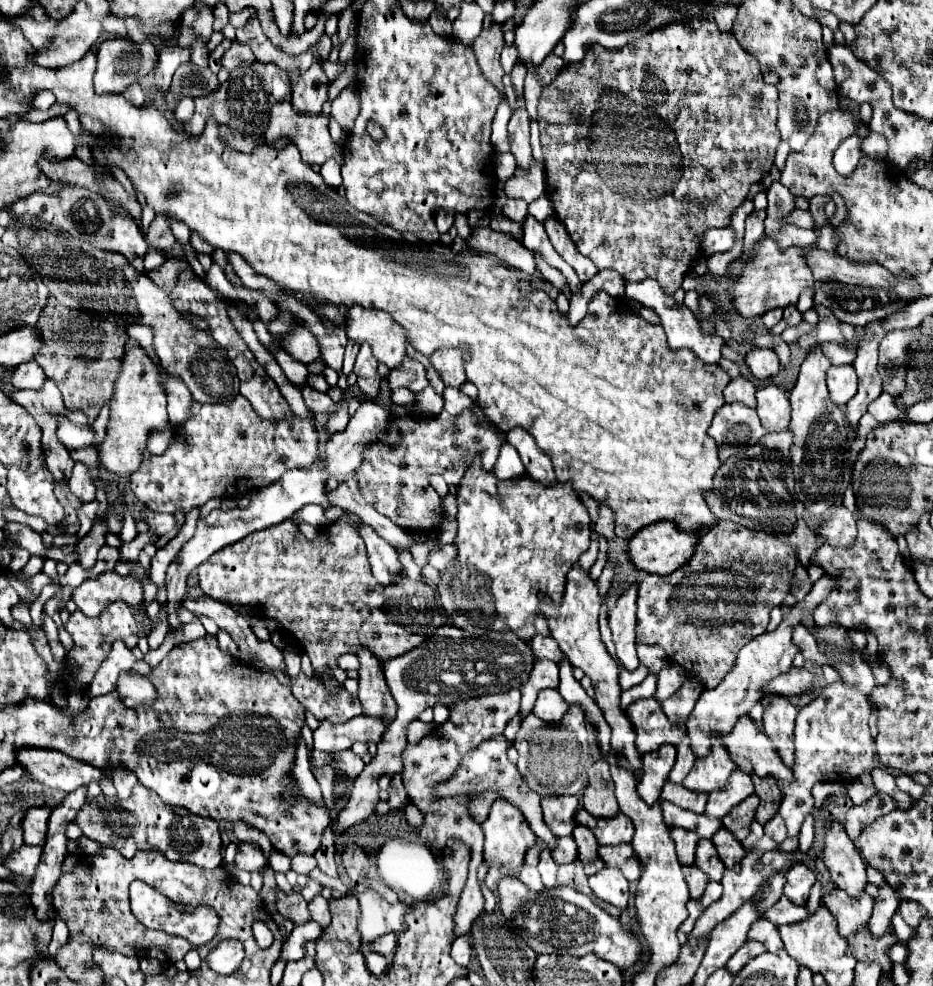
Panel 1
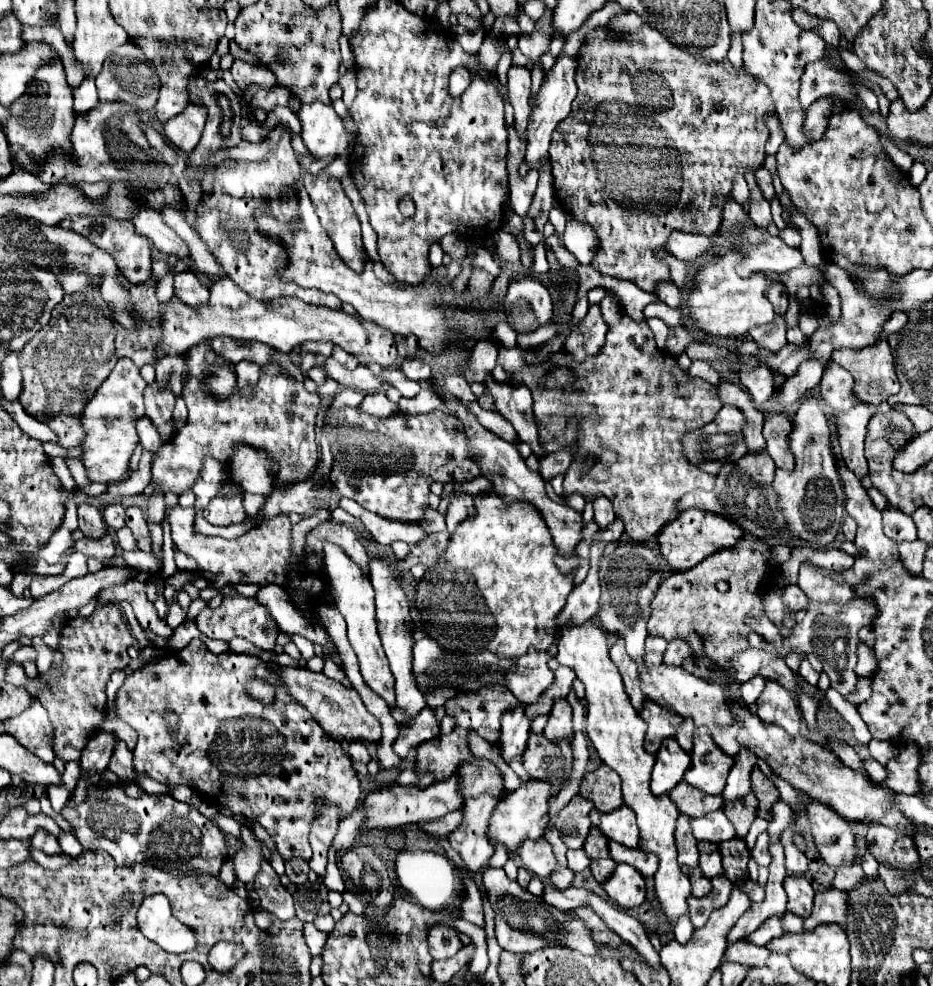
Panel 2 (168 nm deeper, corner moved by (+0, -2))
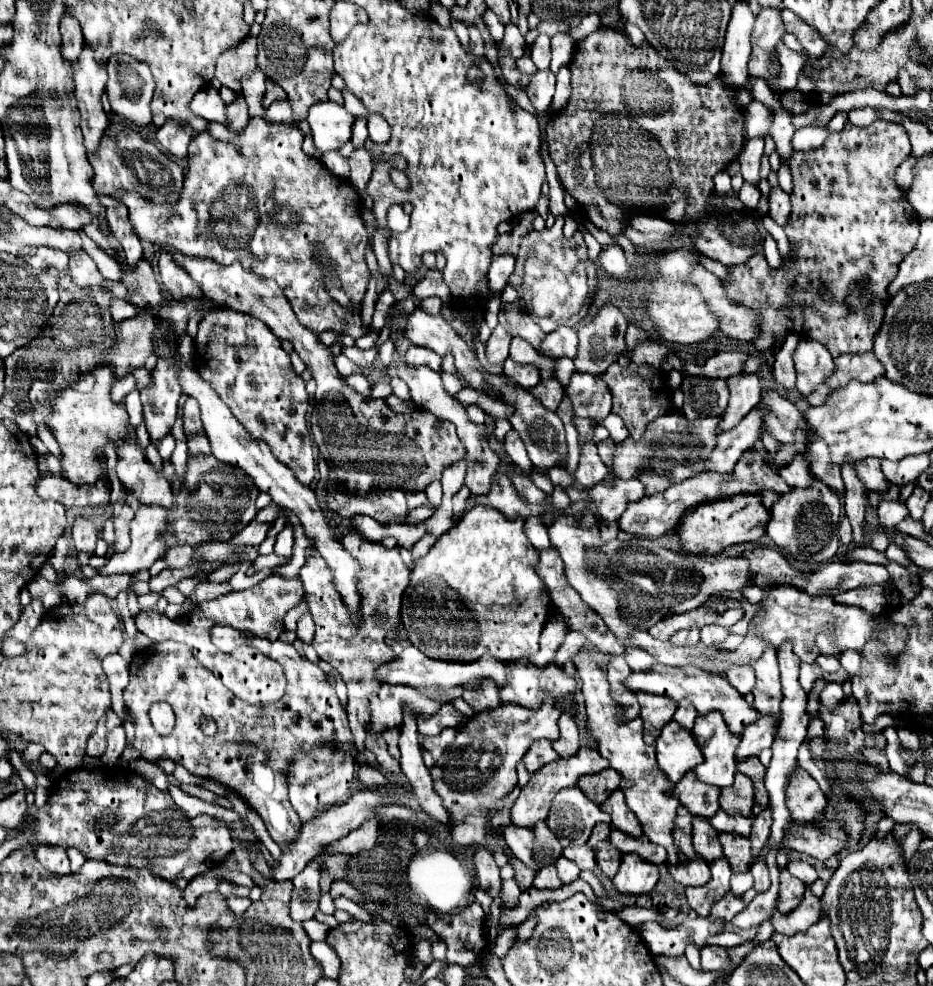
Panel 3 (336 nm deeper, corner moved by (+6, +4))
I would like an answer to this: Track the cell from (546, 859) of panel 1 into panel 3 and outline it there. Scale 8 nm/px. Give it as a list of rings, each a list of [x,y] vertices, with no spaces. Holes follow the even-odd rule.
[[[506,825],[502,829],[502,835],[508,843],[508,847],[512,849],[512,853],[528,867],[538,871],[538,865],[532,861],[532,845],[534,845],[534,833],[526,827],[518,827],[518,825]]]

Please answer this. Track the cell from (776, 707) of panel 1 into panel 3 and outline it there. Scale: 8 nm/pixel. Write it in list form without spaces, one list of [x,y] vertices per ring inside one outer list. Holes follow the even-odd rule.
[[[768,645],[762,653],[762,657],[752,665],[756,673],[756,683],[752,689],[754,695],[754,709],[758,709],[760,715],[780,715],[780,701],[782,701],[782,689],[780,689],[780,671],[778,671],[778,653],[776,647]]]

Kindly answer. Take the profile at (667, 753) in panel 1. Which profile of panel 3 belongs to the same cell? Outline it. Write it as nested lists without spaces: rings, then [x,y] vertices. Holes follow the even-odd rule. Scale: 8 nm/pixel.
[[[670,721],[662,729],[656,741],[656,757],[660,769],[674,783],[678,783],[686,771],[704,761],[702,749],[698,749],[694,735],[688,729],[682,729],[676,721]]]

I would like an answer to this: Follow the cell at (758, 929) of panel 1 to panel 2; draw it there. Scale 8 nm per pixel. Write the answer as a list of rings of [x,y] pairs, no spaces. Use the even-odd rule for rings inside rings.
[[[740,939],[732,947],[728,947],[726,957],[728,957],[728,961],[734,961],[734,963],[762,967],[768,961],[770,951],[768,951],[768,947],[754,947],[754,943]]]

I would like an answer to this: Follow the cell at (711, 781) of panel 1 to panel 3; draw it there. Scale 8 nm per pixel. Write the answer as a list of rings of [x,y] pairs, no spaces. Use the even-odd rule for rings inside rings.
[[[720,713],[698,717],[692,733],[706,757],[704,763],[694,769],[698,779],[708,785],[730,787],[736,775],[734,749],[742,737],[726,729],[726,721],[722,721]]]

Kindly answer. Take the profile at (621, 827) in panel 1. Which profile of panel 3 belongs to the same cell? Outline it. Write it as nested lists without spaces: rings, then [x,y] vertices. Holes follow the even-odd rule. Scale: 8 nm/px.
[[[616,789],[610,799],[610,815],[612,815],[612,825],[618,827],[620,831],[624,831],[626,835],[632,837],[640,837],[642,835],[642,825],[638,821],[638,817],[634,817],[634,813],[628,809],[626,801],[624,801],[624,793],[620,789]]]

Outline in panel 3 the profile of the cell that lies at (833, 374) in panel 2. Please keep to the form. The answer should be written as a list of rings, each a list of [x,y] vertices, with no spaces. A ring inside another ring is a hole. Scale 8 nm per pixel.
[[[802,339],[794,353],[796,369],[796,389],[802,395],[810,395],[820,383],[824,383],[834,373],[834,359],[828,349],[812,339]]]

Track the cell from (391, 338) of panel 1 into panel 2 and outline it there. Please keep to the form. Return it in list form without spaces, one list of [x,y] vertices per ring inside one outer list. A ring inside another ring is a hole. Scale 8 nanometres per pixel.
[[[222,277],[220,281],[210,285],[210,301],[206,305],[192,309],[174,297],[168,301],[164,315],[166,315],[166,323],[164,323],[164,335],[158,343],[158,353],[156,353],[158,357],[172,355],[172,353],[184,355],[192,345],[198,345],[204,339],[226,335],[226,337],[260,341],[282,353],[290,353],[296,345],[304,341],[330,341],[346,349],[350,355],[354,355],[362,365],[378,363],[382,367],[394,367],[400,361],[396,353],[394,335],[384,327],[376,327],[376,323],[368,323],[366,319],[354,317],[342,309],[308,305],[300,299],[290,299],[290,297],[258,301],[252,299],[248,293],[244,293],[230,277]]]

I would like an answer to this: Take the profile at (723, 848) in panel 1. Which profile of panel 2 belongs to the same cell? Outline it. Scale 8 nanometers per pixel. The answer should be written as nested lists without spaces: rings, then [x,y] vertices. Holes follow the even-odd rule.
[[[730,839],[718,845],[720,853],[722,853],[722,863],[724,863],[724,875],[734,883],[734,885],[742,885],[748,877],[748,859],[750,859],[750,851],[746,847],[746,843],[742,839]]]

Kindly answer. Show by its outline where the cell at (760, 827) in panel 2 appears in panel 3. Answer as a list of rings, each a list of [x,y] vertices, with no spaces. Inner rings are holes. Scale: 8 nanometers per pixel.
[[[766,809],[756,817],[754,829],[750,833],[754,853],[760,853],[760,849],[766,845],[766,837],[770,835],[770,825],[772,825],[772,813],[770,813],[770,809]]]

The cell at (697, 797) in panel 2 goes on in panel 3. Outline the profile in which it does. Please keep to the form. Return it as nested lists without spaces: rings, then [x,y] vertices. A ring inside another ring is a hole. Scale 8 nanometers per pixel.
[[[688,771],[674,789],[674,795],[680,799],[680,803],[692,813],[692,815],[704,815],[704,817],[714,817],[714,813],[720,811],[718,797],[720,789],[712,785],[702,785],[696,777],[694,771]]]

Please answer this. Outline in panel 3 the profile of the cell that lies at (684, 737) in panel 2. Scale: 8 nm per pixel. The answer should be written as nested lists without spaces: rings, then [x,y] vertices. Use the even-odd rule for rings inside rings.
[[[680,701],[678,703],[678,711],[674,713],[676,723],[680,723],[686,729],[692,729],[696,717],[698,717],[698,711],[694,709],[694,705],[690,705],[690,701]]]

